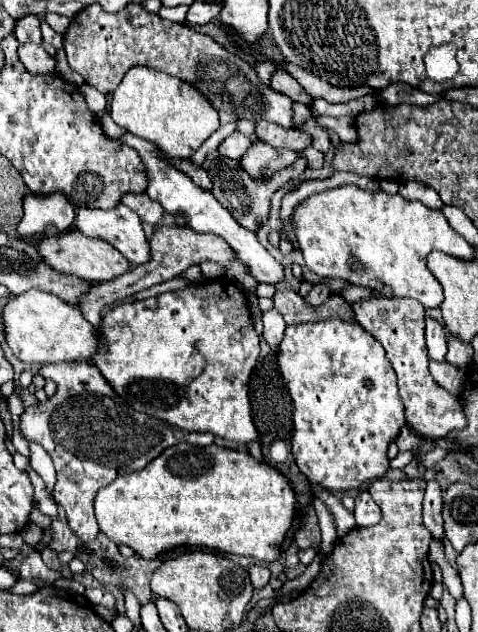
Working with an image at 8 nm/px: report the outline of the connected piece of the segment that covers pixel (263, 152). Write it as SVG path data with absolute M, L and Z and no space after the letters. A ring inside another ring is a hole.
M253 134L251 136L251 148L241 156L239 166L251 178L261 180L261 176L271 178L275 172L291 166L293 160L297 160L297 152L291 152L285 148L273 148L273 146L261 142Z

